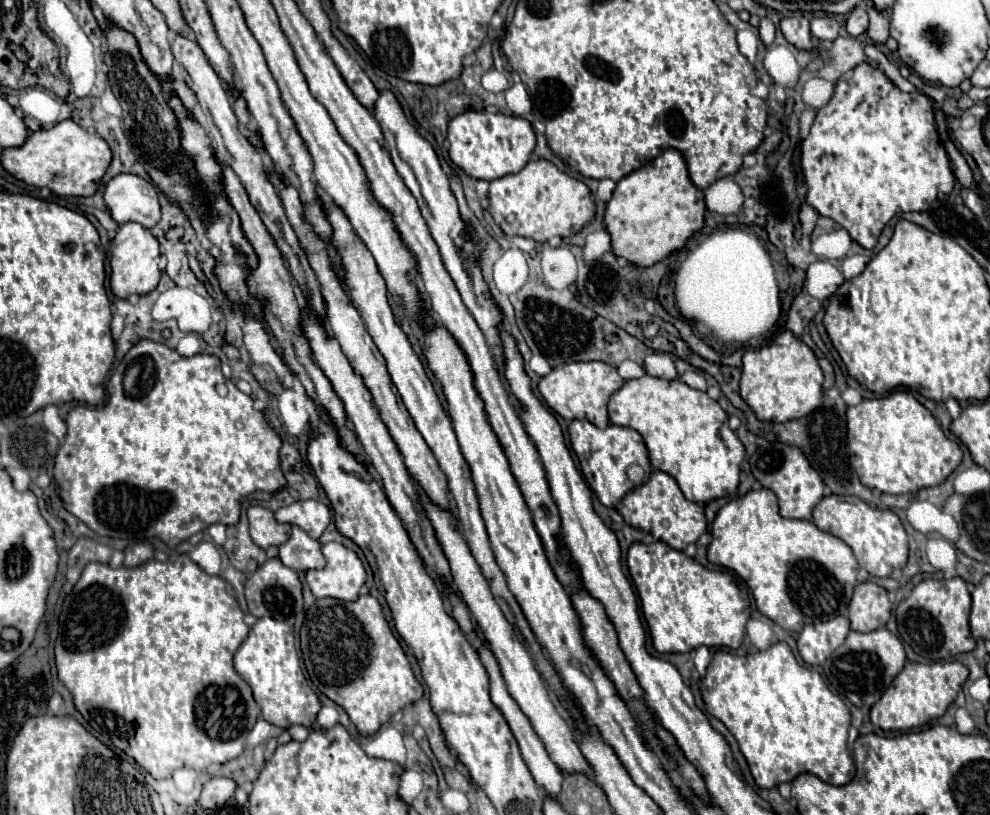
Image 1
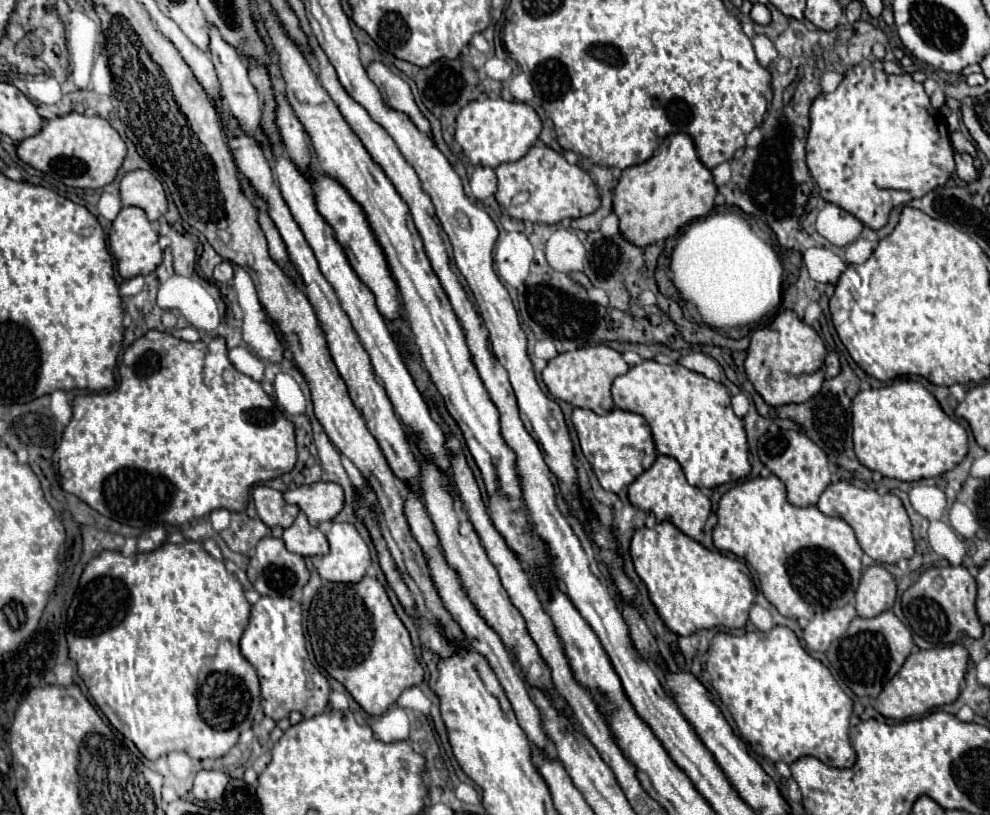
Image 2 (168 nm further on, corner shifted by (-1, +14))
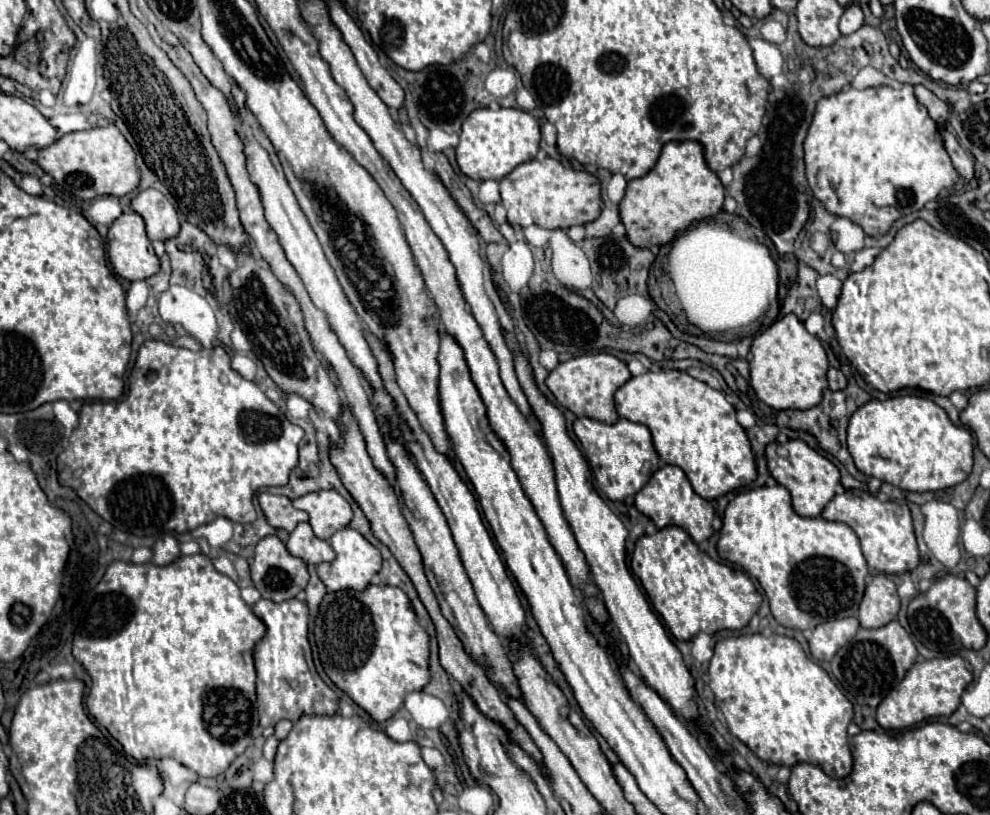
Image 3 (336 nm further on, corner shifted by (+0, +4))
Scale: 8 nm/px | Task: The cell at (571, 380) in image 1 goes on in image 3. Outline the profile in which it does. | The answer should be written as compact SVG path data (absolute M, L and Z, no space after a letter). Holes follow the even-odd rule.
M585 354L567 362L561 362L547 376L547 388L553 392L557 402L571 410L575 416L587 416L605 424L615 424L619 420L613 394L631 378L627 364L613 354Z

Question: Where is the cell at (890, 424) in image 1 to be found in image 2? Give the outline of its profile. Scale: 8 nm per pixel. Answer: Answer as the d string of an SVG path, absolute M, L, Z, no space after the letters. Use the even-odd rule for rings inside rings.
M912 380L862 390L852 400L854 452L860 464L886 478L916 482L952 470L968 452L966 430L950 420L936 398Z

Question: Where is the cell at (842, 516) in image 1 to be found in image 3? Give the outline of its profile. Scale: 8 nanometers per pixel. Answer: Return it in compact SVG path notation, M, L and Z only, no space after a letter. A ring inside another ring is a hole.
M845 490L843 494L837 494L823 510L821 514L825 520L833 522L845 522L855 530L855 534L861 540L863 556L871 570L883 572L883 574L903 574L913 570L919 564L919 550L915 542L913 532L913 520L907 504L897 502L881 502L877 496L865 492L859 496L857 492Z

